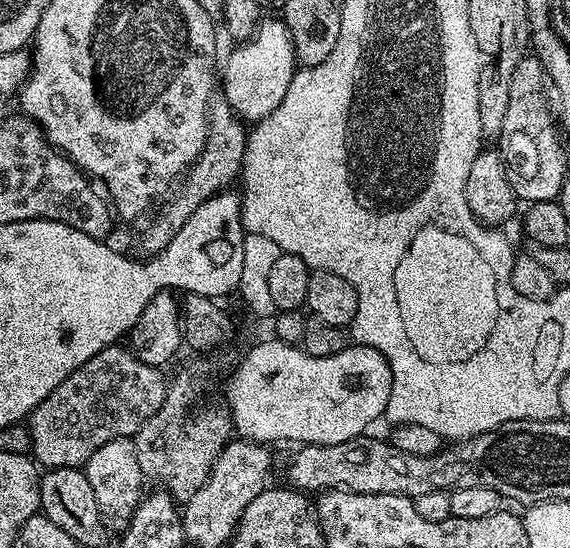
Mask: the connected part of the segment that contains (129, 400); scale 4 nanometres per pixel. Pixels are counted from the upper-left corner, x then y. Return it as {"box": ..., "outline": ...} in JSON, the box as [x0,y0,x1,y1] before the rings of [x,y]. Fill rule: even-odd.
{"box":[27,345,167,470],"outline":[[[121,345],[109,346],[92,356],[82,367],[77,368],[59,383],[59,386],[33,411],[27,419],[27,428],[32,436],[31,453],[34,460],[46,470],[64,466],[84,468],[91,455],[104,443],[119,438],[133,438],[147,419],[162,406],[167,391],[167,381],[158,366],[143,363]]]}

